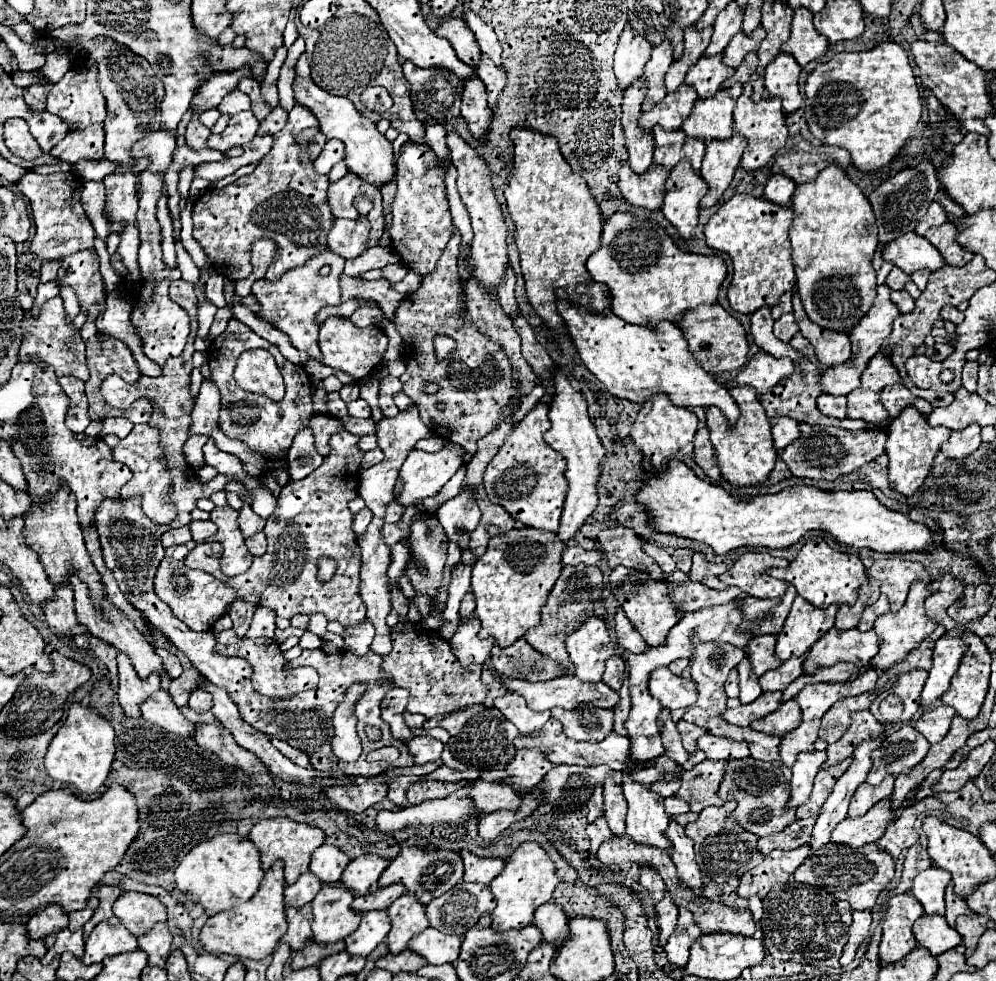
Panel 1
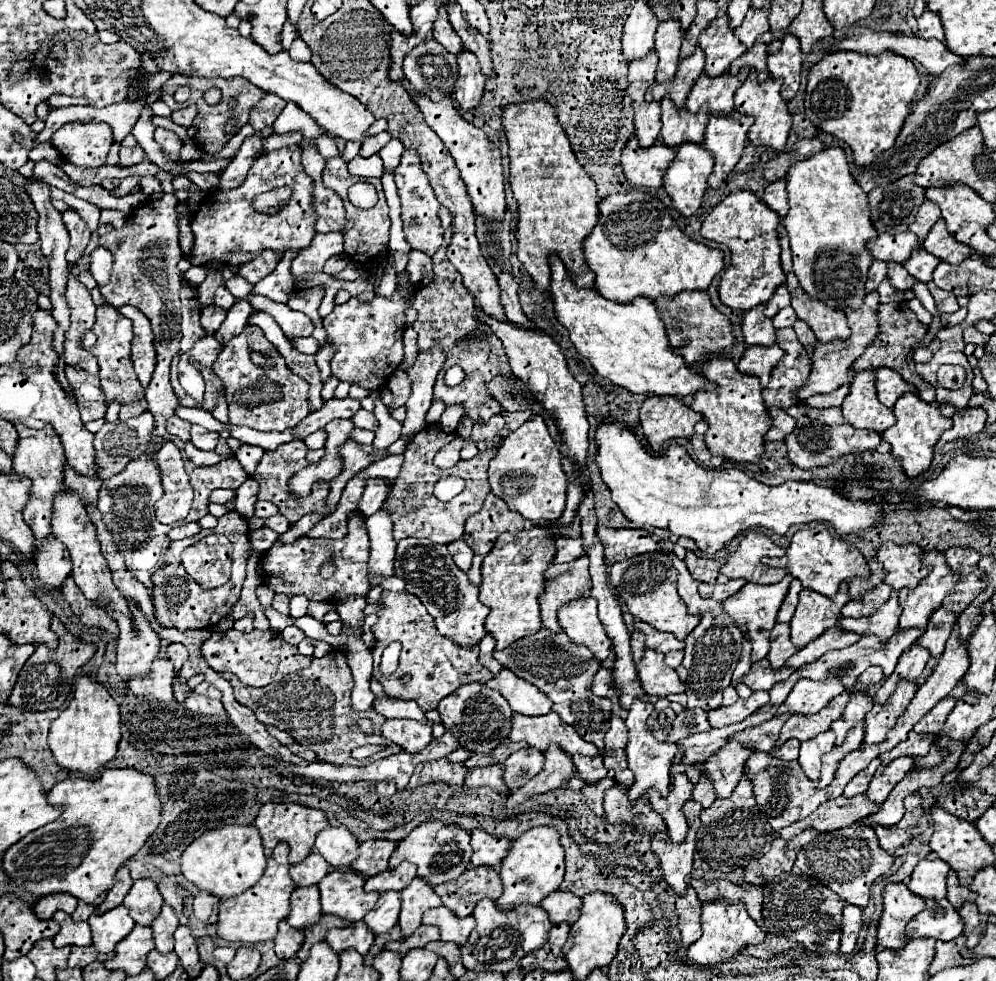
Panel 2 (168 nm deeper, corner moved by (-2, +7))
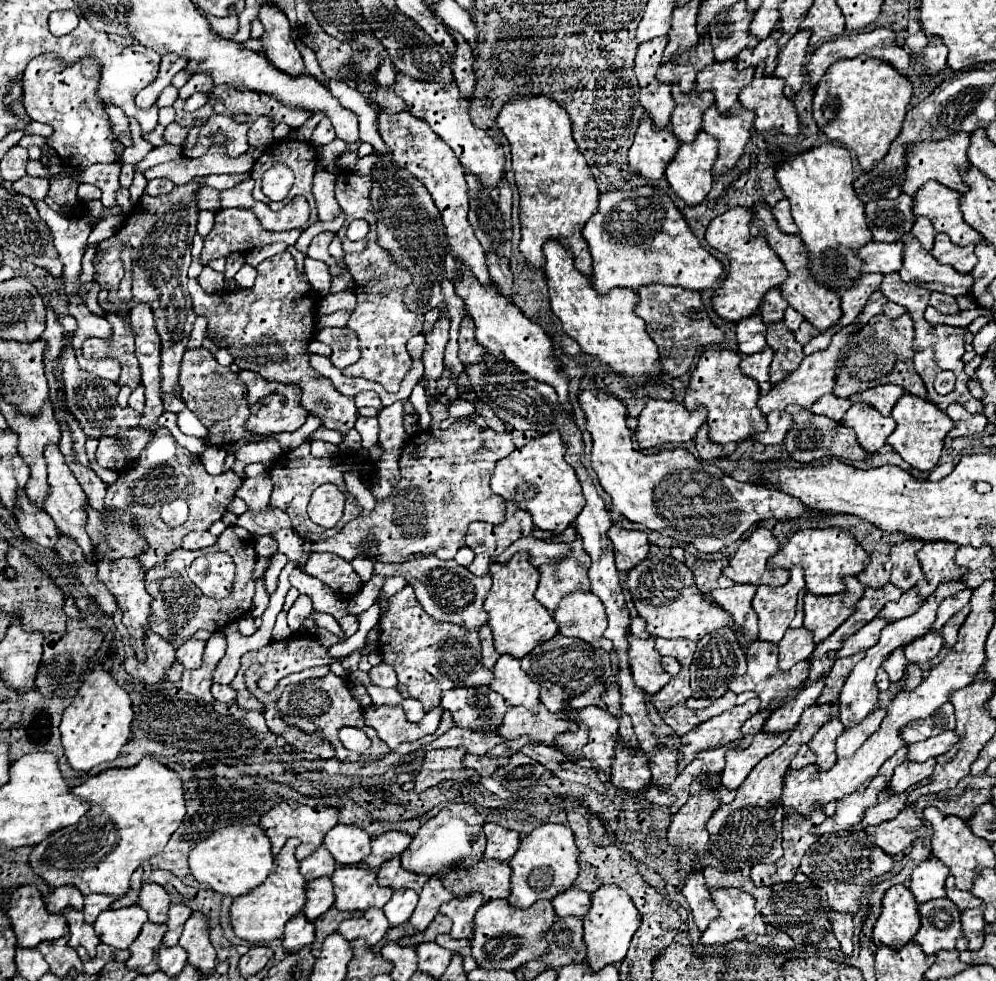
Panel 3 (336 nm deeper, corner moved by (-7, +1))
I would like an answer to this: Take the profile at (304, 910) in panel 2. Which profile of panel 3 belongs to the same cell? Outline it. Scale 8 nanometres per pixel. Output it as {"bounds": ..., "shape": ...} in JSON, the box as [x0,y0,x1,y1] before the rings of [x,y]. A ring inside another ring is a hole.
{"bounds":[304,877,336,921],"shape":[[[320,877],[308,881],[308,895],[306,895],[306,905],[304,905],[304,915],[314,921],[322,913],[326,913],[336,901],[334,895],[334,885],[330,877]]]}

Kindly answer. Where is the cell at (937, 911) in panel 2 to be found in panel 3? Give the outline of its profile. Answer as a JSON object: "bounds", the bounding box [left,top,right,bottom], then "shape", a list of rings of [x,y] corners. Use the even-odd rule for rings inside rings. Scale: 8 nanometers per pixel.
{"bounds":[914,899,964,955],"shape":[[[930,899],[918,905],[920,929],[914,935],[914,941],[922,947],[926,955],[932,955],[940,949],[952,951],[956,941],[964,935],[960,927],[960,911],[948,899]]]}

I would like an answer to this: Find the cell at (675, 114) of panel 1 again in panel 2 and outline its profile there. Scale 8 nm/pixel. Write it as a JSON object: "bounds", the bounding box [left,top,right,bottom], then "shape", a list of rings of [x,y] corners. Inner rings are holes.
{"bounds":[667,49,703,107],"shape":[[[697,49],[693,55],[689,55],[679,63],[675,79],[669,85],[667,97],[673,101],[675,107],[685,107],[685,99],[693,89],[695,81],[701,77],[701,73],[703,73],[703,51]]]}

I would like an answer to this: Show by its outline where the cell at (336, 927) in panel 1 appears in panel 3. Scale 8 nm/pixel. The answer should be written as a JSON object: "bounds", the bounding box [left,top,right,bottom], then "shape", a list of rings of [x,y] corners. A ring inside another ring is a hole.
{"bounds":[332,867,392,911],"shape":[[[338,867],[332,873],[336,903],[340,911],[366,911],[370,907],[384,907],[392,897],[392,887],[382,887],[376,881],[376,871],[364,867]]]}

